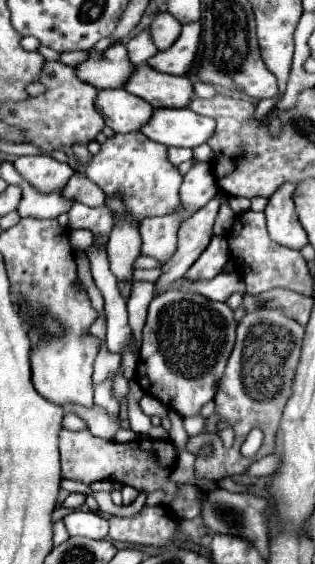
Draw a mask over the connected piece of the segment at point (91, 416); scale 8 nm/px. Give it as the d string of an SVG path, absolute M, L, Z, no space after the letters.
M90 406L90 408L68 408L68 410L74 412L76 416L80 416L80 418L86 422L90 434L94 434L94 436L112 438L112 436L116 434L116 430L118 430L118 422L110 420L108 414L106 414L106 410L100 408L100 406Z

